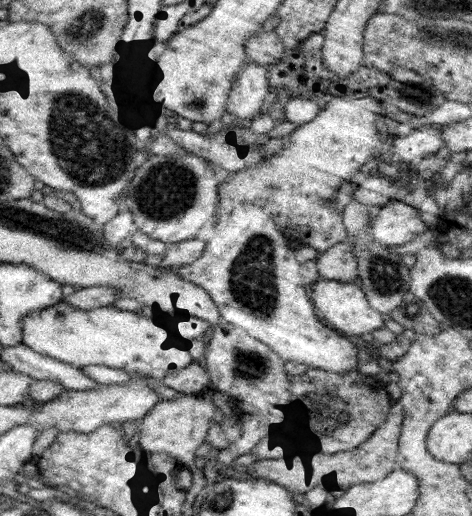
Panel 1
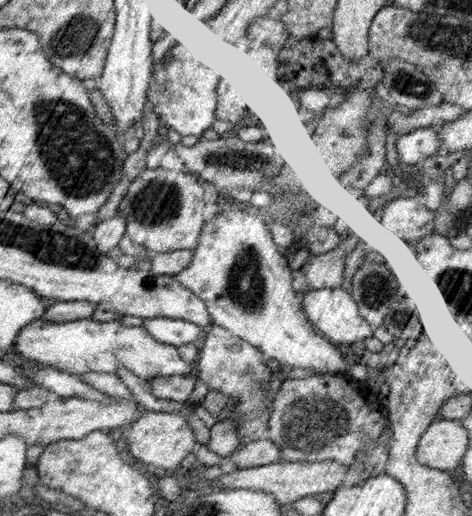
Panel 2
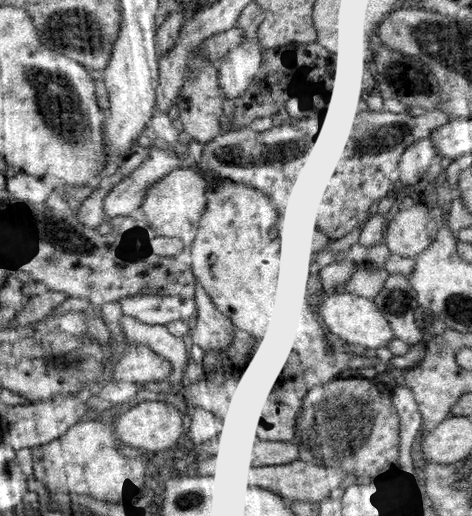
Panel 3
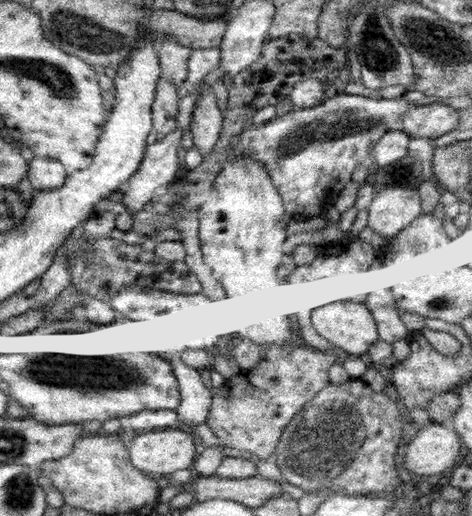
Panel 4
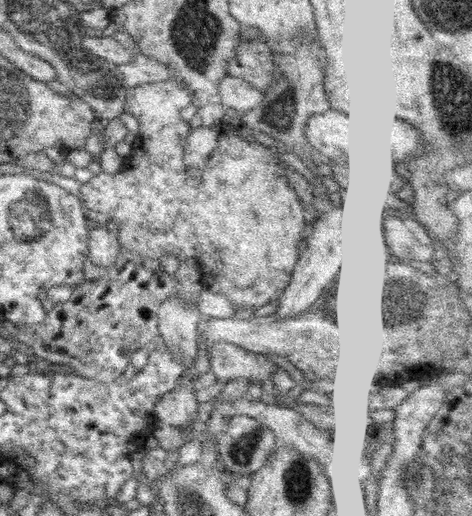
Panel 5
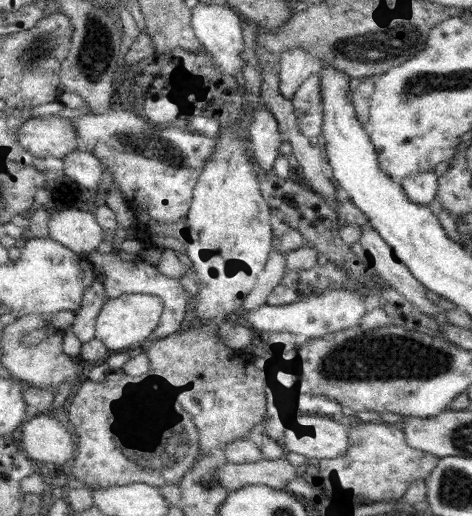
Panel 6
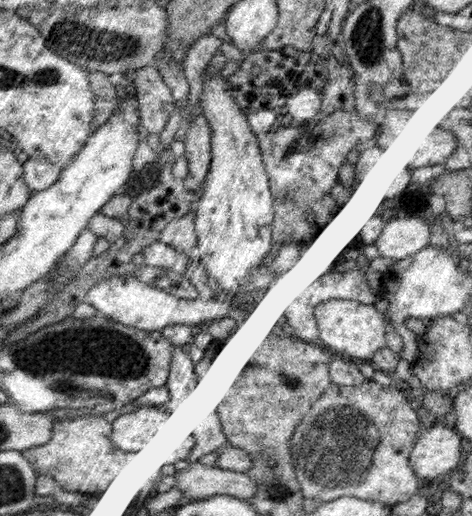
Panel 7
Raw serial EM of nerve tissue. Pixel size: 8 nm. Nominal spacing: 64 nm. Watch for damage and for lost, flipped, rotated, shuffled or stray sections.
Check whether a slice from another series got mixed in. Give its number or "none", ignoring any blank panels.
5

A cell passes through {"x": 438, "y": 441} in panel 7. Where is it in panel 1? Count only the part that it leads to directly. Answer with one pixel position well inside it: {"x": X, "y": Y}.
{"x": 451, "y": 438}

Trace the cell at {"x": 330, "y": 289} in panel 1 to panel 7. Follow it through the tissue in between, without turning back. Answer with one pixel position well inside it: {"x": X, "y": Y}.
{"x": 342, "y": 326}

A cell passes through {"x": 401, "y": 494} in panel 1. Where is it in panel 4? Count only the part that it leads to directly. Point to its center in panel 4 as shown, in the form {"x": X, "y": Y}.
{"x": 338, "y": 514}

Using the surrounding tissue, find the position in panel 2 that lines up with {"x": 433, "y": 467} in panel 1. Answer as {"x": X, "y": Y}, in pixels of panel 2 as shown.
{"x": 426, "y": 474}

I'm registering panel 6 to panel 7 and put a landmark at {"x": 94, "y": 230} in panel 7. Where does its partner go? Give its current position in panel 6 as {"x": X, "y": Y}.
{"x": 368, "y": 237}

